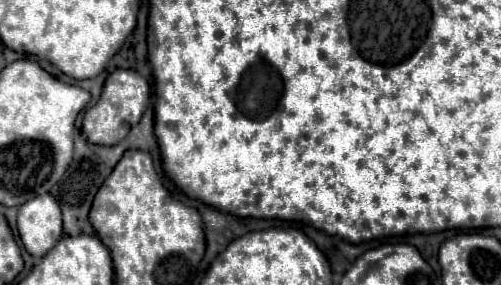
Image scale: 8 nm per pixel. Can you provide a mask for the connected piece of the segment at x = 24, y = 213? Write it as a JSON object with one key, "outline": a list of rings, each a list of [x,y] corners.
{"outline":[[[52,194],[24,202],[18,210],[18,234],[28,254],[42,258],[62,238],[62,214]]]}

